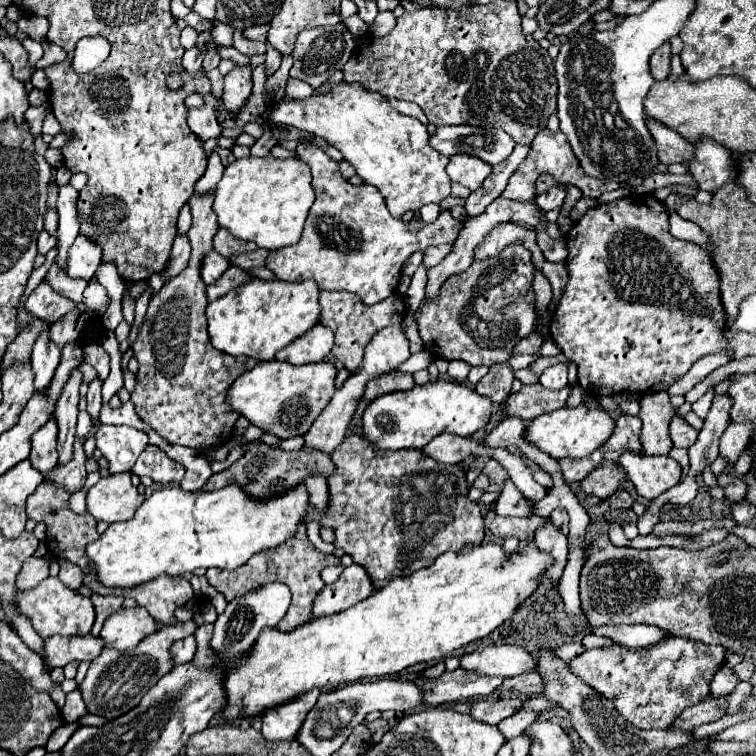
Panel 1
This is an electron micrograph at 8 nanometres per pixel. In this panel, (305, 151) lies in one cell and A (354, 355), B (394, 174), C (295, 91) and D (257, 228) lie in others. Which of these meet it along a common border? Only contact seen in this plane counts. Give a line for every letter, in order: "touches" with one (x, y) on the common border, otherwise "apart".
A: touches (358, 296)
B: touches (384, 201)
C: apart
D: touches (310, 206)

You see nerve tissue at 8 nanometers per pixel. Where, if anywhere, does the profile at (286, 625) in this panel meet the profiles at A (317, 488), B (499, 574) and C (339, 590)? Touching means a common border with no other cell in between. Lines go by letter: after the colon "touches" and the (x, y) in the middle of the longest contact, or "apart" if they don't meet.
A: apart
B: touches (296, 628)
C: touches (314, 600)

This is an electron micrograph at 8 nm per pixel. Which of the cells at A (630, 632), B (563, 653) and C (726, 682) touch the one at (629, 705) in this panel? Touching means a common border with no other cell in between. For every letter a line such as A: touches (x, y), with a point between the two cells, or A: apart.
A: touches (642, 646)
B: touches (576, 656)
C: touches (713, 676)

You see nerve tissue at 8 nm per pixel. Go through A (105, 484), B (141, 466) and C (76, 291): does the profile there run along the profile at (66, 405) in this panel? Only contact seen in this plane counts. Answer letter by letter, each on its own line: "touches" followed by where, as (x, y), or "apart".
A: apart
B: apart
C: apart

